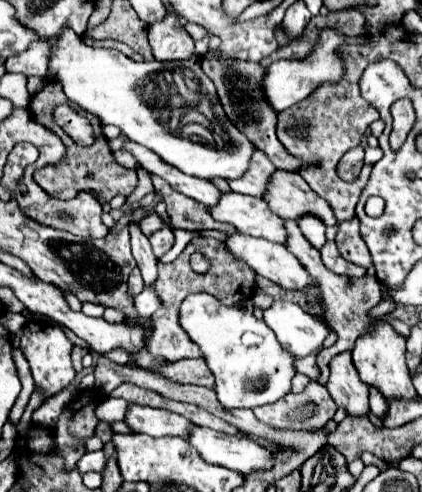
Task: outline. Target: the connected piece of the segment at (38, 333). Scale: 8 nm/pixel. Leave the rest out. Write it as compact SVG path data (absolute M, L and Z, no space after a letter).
M29 322L23 332L25 334L21 336L21 350L31 366L35 386L43 392L43 400L47 400L57 392L61 392L63 388L67 388L75 378L75 368L71 362L73 344L61 328L51 328L49 324L41 324L41 322Z

